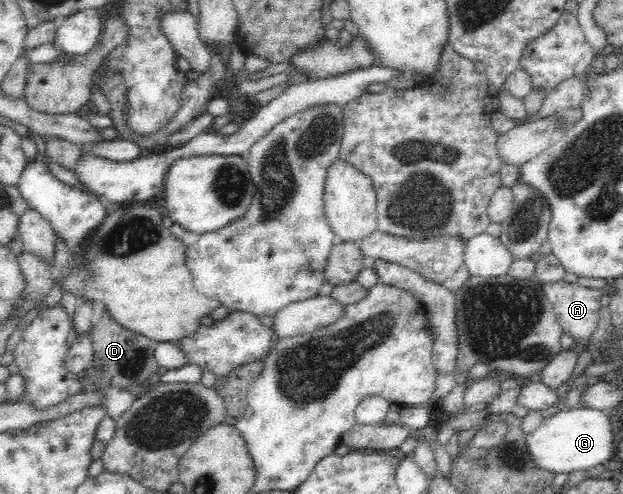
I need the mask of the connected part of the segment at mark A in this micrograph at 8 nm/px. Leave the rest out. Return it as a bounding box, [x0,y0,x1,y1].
[543,280,605,347]

